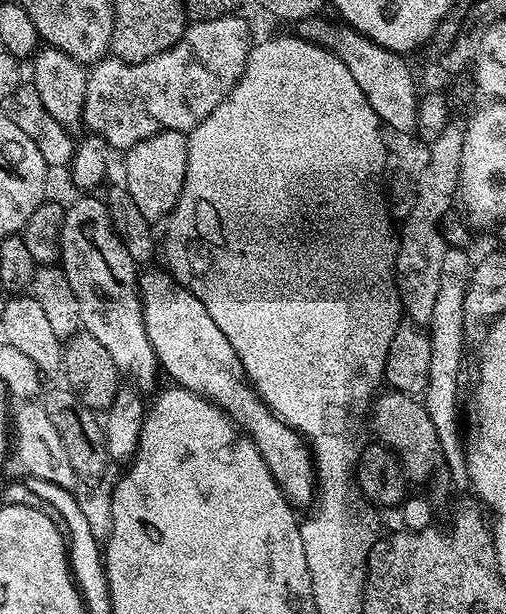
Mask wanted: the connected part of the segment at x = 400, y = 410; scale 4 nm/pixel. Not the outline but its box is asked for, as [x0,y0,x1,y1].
[370,390,445,484]

